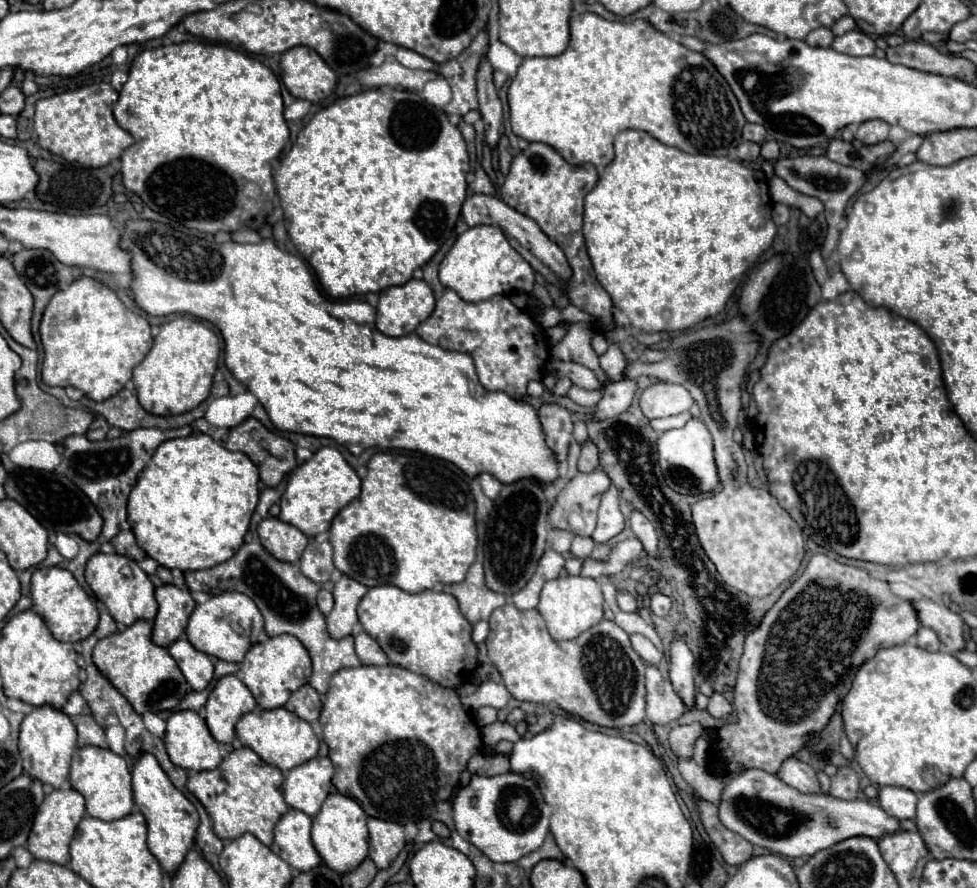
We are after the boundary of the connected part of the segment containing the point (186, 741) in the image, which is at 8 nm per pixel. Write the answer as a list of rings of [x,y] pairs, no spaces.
[[[195,711],[171,713],[163,741],[169,759],[177,767],[211,771],[221,763],[219,743],[211,739],[205,721]]]

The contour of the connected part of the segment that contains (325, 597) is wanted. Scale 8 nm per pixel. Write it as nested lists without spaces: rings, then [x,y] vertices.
[[[321,589],[319,595],[317,595],[317,605],[319,605],[319,611],[327,617],[331,613],[331,609],[333,609],[333,593]]]

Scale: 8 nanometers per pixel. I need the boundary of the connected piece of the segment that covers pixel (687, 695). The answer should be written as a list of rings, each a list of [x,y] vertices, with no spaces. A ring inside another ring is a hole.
[[[681,639],[671,643],[669,659],[669,681],[681,701],[691,707],[695,705],[695,675],[693,675],[693,653]]]

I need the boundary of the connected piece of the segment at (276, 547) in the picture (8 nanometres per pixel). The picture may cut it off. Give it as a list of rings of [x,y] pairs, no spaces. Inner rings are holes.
[[[267,517],[257,527],[261,545],[279,561],[297,563],[305,551],[309,539],[293,525],[283,523],[281,519]]]

